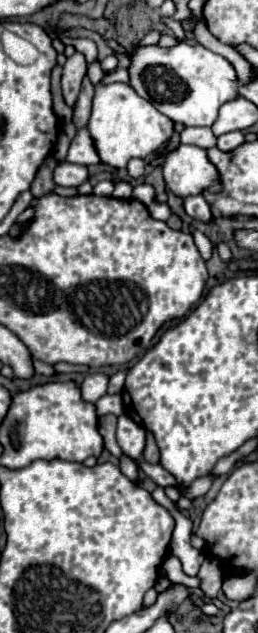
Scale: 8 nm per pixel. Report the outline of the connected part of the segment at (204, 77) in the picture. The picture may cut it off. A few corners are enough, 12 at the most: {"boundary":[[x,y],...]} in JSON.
{"boundary":[[200,44],[132,54],[130,86],[184,126],[240,98],[232,64]]}

